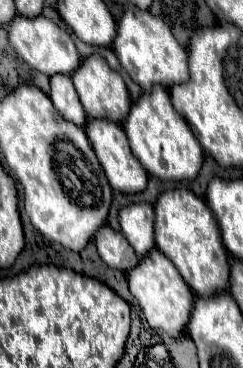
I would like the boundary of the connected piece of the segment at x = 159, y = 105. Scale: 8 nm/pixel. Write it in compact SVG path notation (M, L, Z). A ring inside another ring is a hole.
M161 85L153 87L151 91L143 93L129 109L129 115L123 121L123 129L127 133L129 145L133 155L141 161L141 165L147 169L147 173L171 181L171 179L195 179L199 175L201 163L203 163L203 151L197 143L193 131L189 131L189 125L177 111L173 111L173 105L169 103L169 91Z

